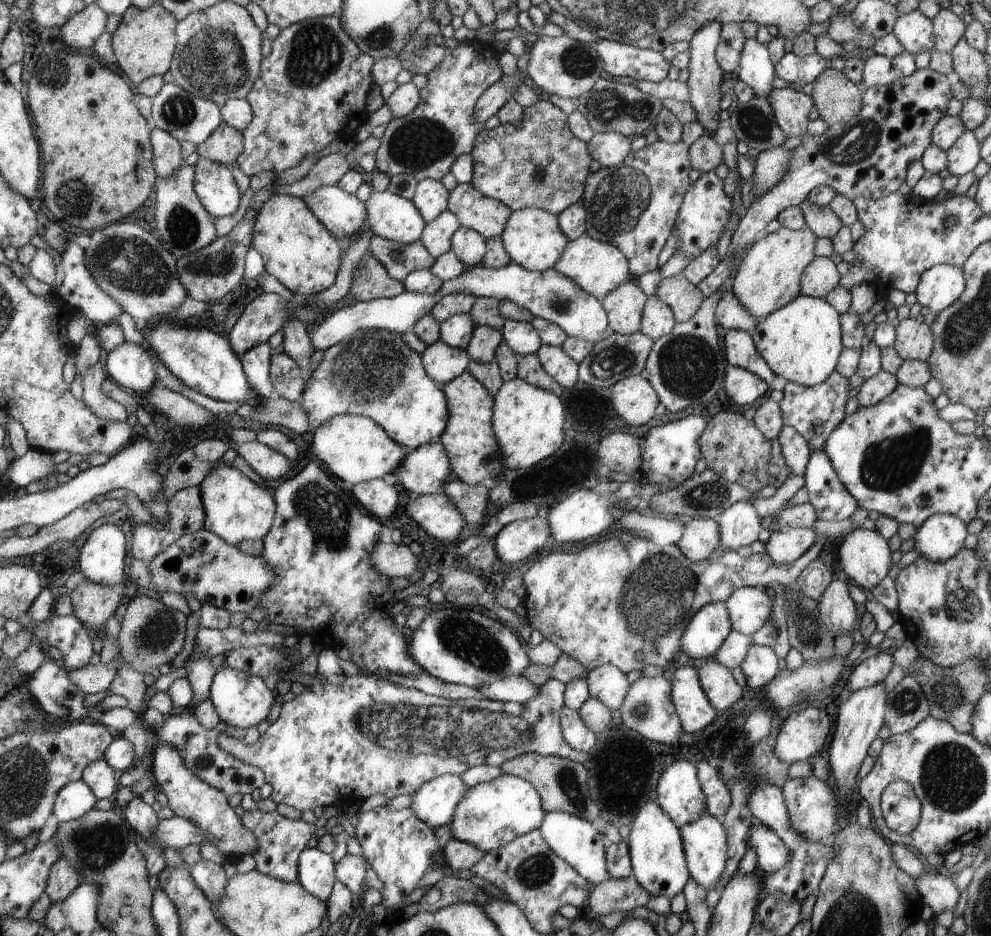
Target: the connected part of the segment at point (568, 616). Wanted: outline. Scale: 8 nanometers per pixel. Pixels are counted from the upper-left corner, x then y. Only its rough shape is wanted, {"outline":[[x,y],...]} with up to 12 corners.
{"outline":[[624,531],[523,576],[526,618],[590,672],[666,670],[700,607],[794,563],[688,560]]}

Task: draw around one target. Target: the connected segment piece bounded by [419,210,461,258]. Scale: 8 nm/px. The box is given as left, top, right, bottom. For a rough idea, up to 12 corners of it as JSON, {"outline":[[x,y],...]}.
{"outline":[[446,210],[424,227],[419,240],[433,257],[451,250],[460,221]]}

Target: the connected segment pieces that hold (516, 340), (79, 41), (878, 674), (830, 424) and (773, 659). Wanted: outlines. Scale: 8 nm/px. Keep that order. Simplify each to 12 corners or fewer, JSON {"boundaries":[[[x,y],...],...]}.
{"boundaries":[[[506,319],[503,342],[520,356],[544,345],[531,323]],[[86,5],[61,27],[62,42],[88,50],[106,30],[107,12]],[[891,651],[859,663],[847,685],[857,691],[881,684],[894,666]],[[836,371],[811,387],[787,383],[783,424],[813,452],[845,419],[850,389]],[[754,643],[739,664],[748,686],[764,688],[780,670],[773,648]]]}

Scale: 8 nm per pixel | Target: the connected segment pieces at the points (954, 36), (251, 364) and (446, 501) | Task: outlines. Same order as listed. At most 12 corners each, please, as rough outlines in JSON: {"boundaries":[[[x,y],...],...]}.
{"boundaries":[[[947,7],[933,18],[936,51],[950,53],[964,36]],[[260,343],[241,356],[247,381],[260,399],[274,395],[272,350]],[[438,492],[413,496],[406,514],[444,544],[462,541],[466,521]]]}

